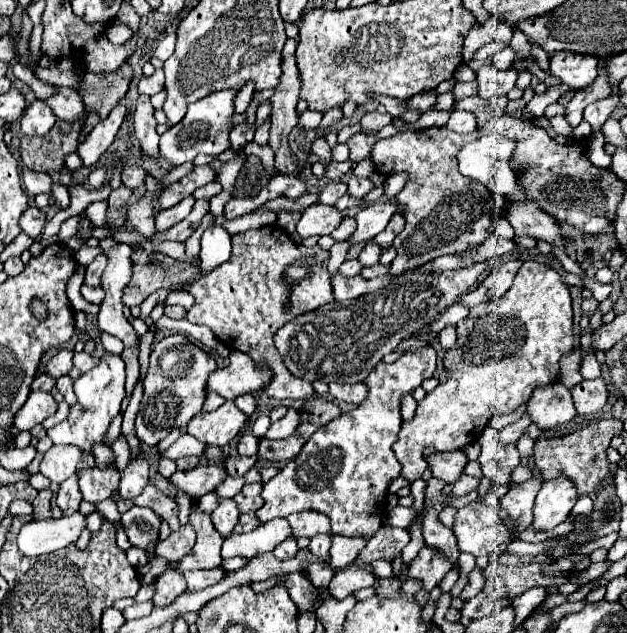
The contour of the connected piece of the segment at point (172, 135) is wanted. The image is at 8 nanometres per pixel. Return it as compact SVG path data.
M224 88L220 92L208 94L206 98L194 102L188 106L188 112L184 120L172 128L166 130L166 134L160 136L160 154L166 156L172 164L184 164L194 160L196 154L210 154L218 156L224 150L230 148L228 134L232 130L232 114L234 114L234 98L238 90L236 88Z

